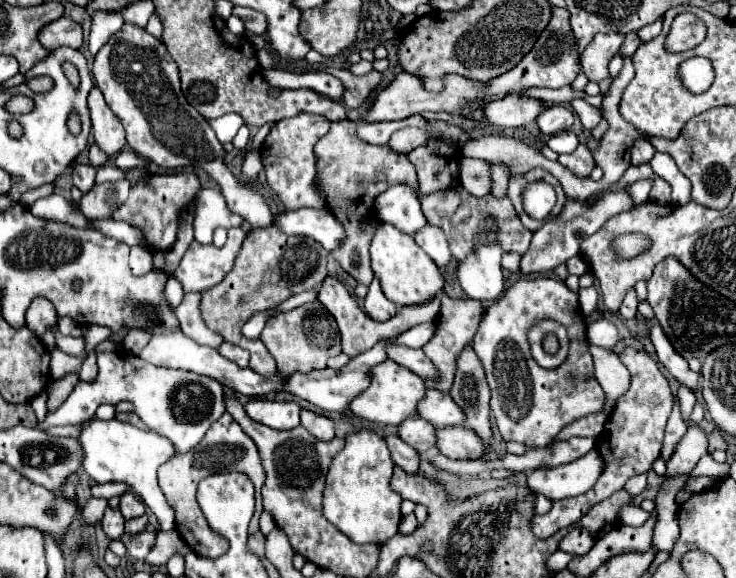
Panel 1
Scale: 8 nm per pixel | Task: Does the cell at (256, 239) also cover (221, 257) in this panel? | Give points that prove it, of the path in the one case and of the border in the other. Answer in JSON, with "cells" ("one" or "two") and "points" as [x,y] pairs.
{"cells":"two","points":[[202,293],[220,284],[225,279],[225,276],[233,270],[237,254],[241,251],[241,246],[245,241],[246,233]]}

